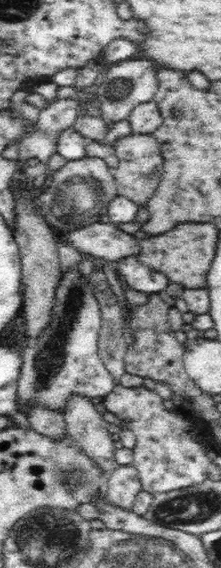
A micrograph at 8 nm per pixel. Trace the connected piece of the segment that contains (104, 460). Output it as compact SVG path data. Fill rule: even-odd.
M70 395L60 411L68 435L76 439L83 450L102 466L104 472L109 474L116 470L116 449L108 432L110 417L99 411L97 402L90 402L90 397L84 395Z

